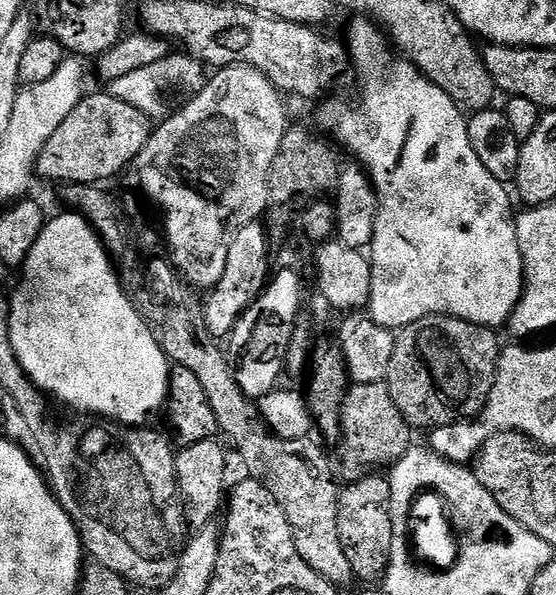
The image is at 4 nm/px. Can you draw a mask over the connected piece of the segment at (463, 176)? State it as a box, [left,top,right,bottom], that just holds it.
[317,59,524,330]

